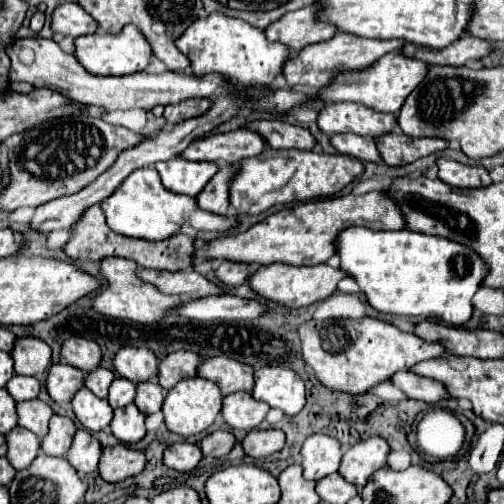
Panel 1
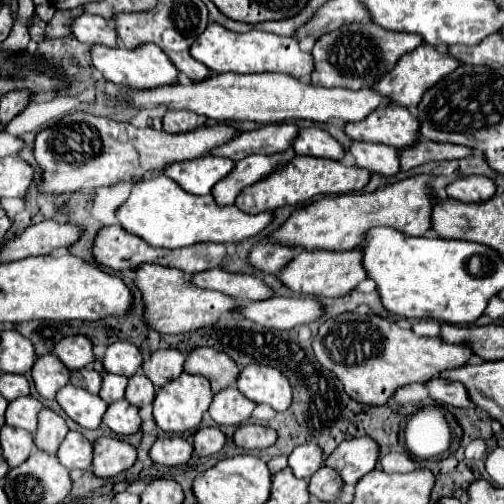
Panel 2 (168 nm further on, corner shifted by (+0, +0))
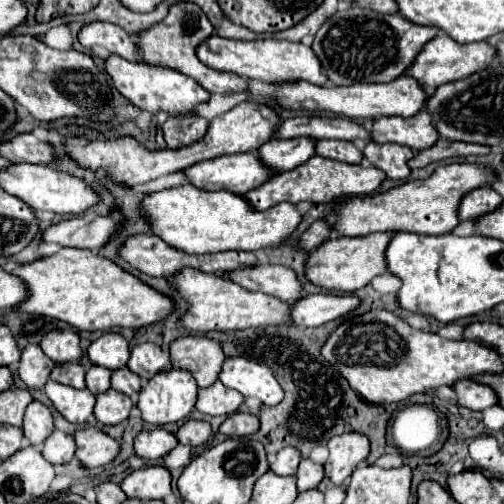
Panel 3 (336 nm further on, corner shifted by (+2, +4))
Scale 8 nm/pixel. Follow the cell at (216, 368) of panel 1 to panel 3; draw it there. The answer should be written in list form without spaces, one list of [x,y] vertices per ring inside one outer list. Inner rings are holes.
[[[180,336],[170,344],[172,368],[188,370],[198,388],[212,386],[218,380],[224,358],[222,346],[208,336]]]

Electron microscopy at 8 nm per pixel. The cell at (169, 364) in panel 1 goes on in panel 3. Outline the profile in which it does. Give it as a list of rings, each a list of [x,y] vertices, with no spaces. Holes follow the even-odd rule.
[[[146,342],[146,344],[138,344],[132,348],[126,366],[134,374],[138,374],[142,380],[148,380],[154,374],[170,368],[170,356],[160,346]]]

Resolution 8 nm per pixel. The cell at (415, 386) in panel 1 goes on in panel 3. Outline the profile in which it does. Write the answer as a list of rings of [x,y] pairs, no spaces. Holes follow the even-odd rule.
[[[460,380],[458,384],[454,384],[454,390],[458,392],[458,402],[470,410],[480,412],[484,408],[498,404],[498,396],[494,394],[494,390],[486,384],[478,384],[474,380]]]

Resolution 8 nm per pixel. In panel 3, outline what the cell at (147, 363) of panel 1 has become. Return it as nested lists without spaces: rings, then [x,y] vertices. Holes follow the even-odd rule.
[[[106,332],[88,346],[88,358],[92,364],[104,366],[108,370],[116,370],[126,366],[130,358],[130,346],[122,334]]]

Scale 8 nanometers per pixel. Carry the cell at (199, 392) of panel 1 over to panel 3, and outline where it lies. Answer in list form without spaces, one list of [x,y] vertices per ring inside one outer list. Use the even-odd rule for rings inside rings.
[[[164,370],[152,376],[140,390],[138,408],[142,420],[154,426],[184,420],[196,404],[198,386],[190,372]]]

